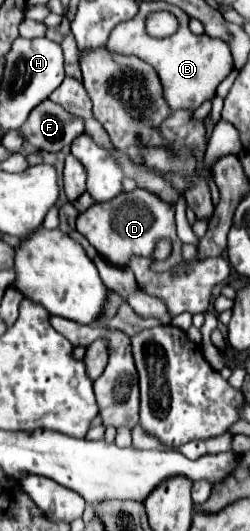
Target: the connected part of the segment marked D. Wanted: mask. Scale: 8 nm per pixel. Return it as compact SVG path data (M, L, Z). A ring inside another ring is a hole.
M136 188L132 192L120 192L118 198L112 198L110 202L90 206L84 214L78 216L76 228L98 250L98 254L106 258L106 262L112 262L112 266L118 268L126 268L132 256L150 256L156 246L156 240L162 236L168 236L172 240L172 254L164 262L154 260L150 268L154 272L168 272L182 260L182 242L176 236L174 208L142 188Z

